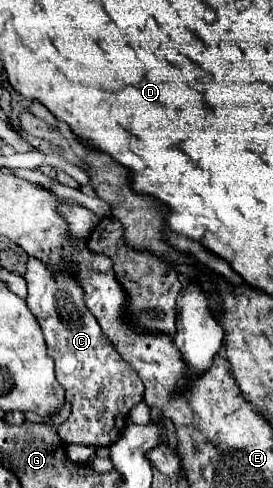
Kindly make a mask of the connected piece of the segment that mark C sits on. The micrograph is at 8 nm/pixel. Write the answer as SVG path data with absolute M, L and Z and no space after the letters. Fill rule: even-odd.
M30 257L26 265L28 299L26 305L38 319L48 355L56 363L56 379L72 403L72 415L58 427L64 443L106 447L118 439L126 427L126 417L134 405L142 401L144 385L134 369L114 351L112 343L102 333L94 315L82 301L82 287L66 271L50 271L42 261Z

